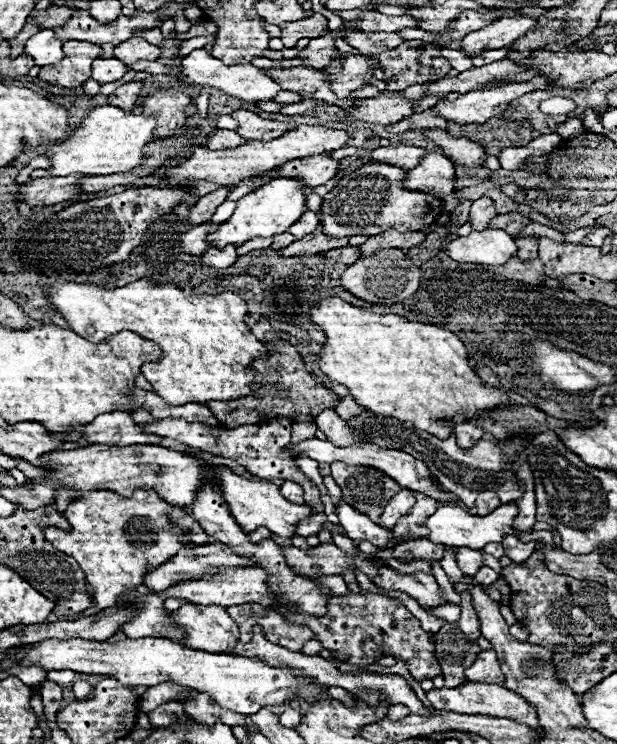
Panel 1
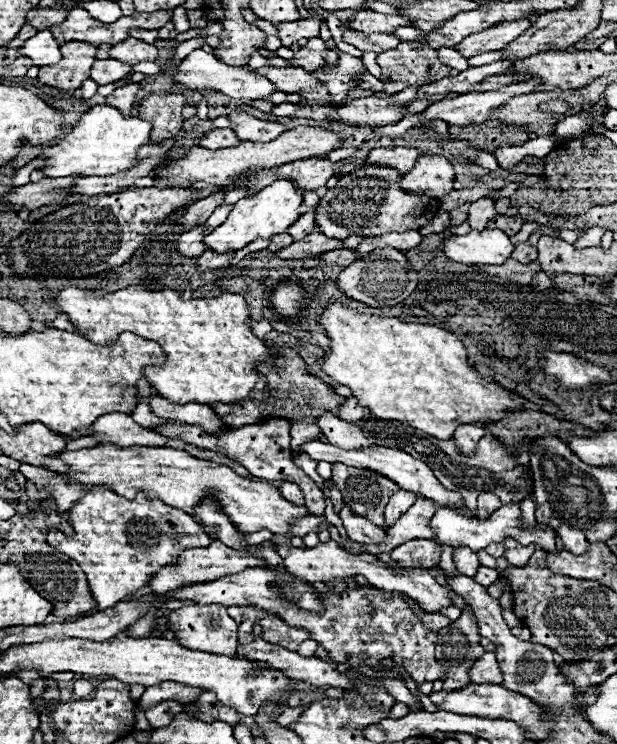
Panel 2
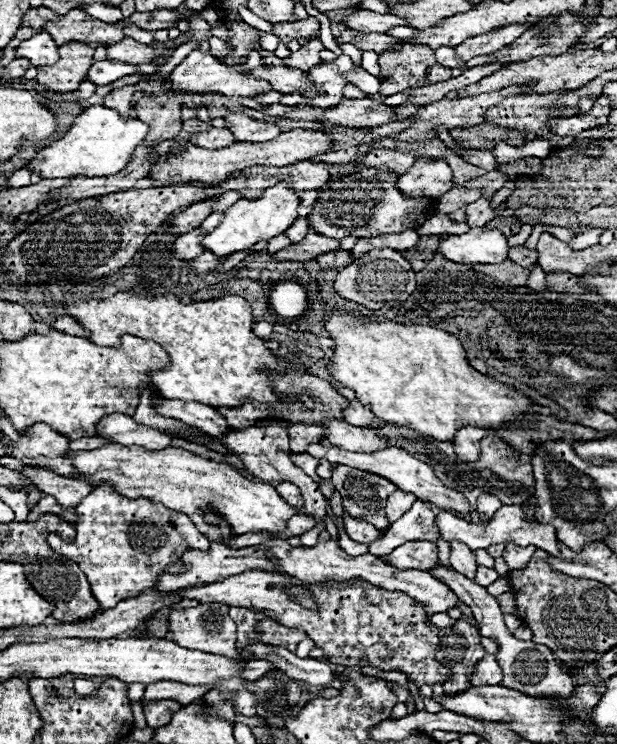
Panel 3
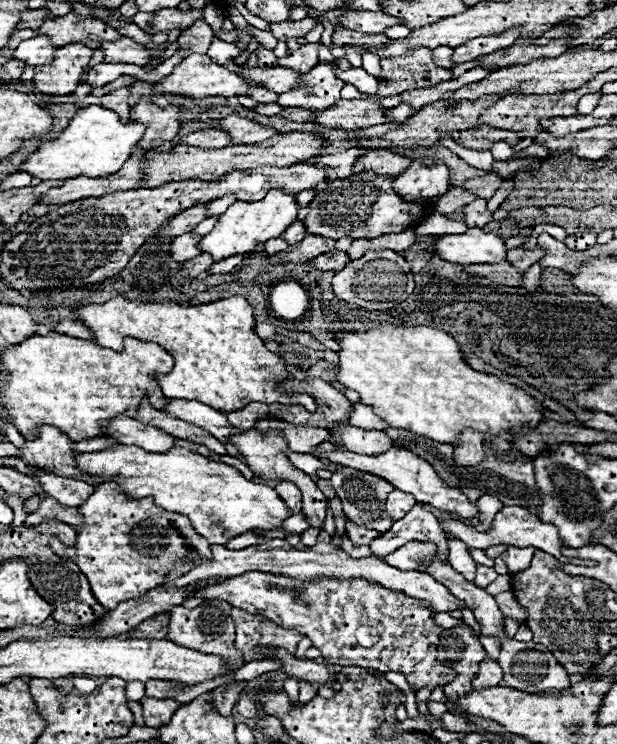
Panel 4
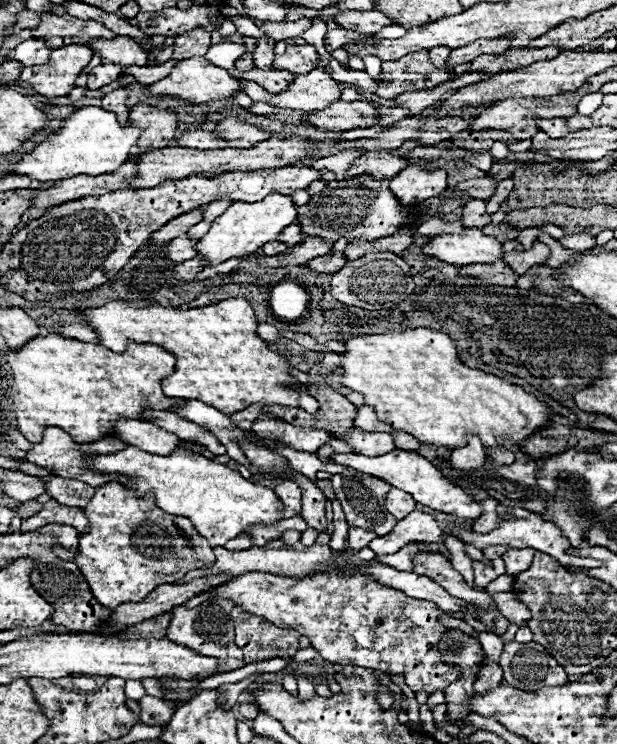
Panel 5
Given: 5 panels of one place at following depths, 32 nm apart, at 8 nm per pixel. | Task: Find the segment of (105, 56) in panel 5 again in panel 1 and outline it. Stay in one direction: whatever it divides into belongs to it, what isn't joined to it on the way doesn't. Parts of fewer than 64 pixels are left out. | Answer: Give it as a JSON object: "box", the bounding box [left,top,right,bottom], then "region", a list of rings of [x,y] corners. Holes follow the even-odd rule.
{"box":[114,38,160,64],"region":[[[130,38],[114,48],[114,56],[124,64],[134,64],[138,60],[158,60],[160,48],[148,44],[144,38]]]}

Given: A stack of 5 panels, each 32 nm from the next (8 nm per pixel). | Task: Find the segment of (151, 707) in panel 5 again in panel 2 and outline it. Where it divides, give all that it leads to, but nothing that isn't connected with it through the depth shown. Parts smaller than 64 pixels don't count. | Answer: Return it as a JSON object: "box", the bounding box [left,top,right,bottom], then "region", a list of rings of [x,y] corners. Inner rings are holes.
{"box":[146,700,184,728],"region":[[[166,700],[166,702],[160,702],[160,704],[152,706],[152,708],[148,708],[146,710],[146,718],[148,718],[148,722],[150,722],[152,728],[162,728],[162,726],[170,724],[172,718],[174,718],[174,714],[180,714],[182,708],[184,706],[180,702]]]}

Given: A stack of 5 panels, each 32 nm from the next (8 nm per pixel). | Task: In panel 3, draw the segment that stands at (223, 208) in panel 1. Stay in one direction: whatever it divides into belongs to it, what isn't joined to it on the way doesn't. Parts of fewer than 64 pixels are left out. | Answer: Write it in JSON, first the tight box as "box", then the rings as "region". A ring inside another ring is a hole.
{"box":[199,212,225,234],"region":[[[214,212],[199,226],[199,229],[203,234],[210,233],[220,222],[222,222],[225,215],[223,212]]]}

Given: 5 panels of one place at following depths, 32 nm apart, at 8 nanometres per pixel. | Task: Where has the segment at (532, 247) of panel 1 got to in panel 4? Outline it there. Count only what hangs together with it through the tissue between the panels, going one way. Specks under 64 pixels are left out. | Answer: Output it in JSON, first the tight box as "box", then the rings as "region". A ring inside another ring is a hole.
{"box":[506,248,544,272],"region":[[[514,248],[506,252],[506,260],[512,262],[512,266],[518,272],[526,272],[532,264],[538,264],[544,258],[544,250],[542,248],[534,248],[534,250],[524,250],[524,248]]]}

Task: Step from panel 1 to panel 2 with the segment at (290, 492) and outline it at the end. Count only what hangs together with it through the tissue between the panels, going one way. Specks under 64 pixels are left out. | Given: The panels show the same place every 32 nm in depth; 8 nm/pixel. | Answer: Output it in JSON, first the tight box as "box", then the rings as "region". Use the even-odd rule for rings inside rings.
{"box":[278,482,304,504],"region":[[[282,482],[282,484],[278,486],[278,490],[280,490],[280,494],[282,494],[288,502],[292,502],[292,504],[304,504],[304,496],[302,496],[302,492],[300,492],[300,488],[298,488],[296,484],[292,484],[292,482]]]}

